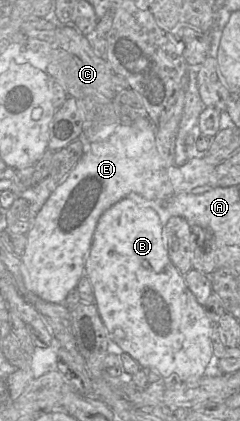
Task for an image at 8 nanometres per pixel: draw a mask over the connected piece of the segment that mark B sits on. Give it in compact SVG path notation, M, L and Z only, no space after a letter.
M125 197L100 216L85 263L95 305L107 328L109 339L135 359L142 369L159 372L162 377L178 375L186 381L197 381L205 375L212 360L210 340L213 323L189 290L184 275L172 264L165 247L164 226L158 213Z

